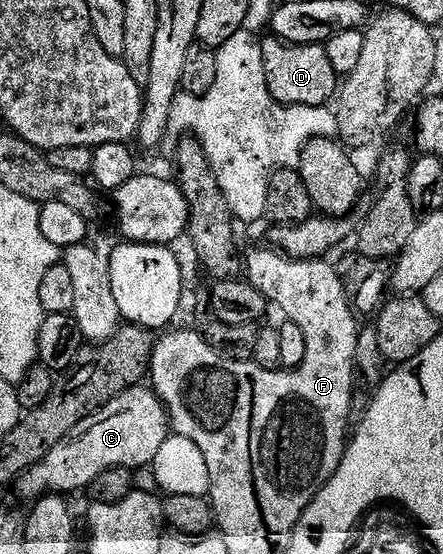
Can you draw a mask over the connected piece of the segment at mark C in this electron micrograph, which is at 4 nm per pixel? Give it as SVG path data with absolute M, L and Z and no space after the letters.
M135 386L121 392L101 410L84 418L39 464L33 464L16 481L16 489L22 496L34 502L47 494L69 494L77 488L89 489L100 474L109 468L139 470L153 465L160 446L171 435L170 418L162 399L146 386Z

